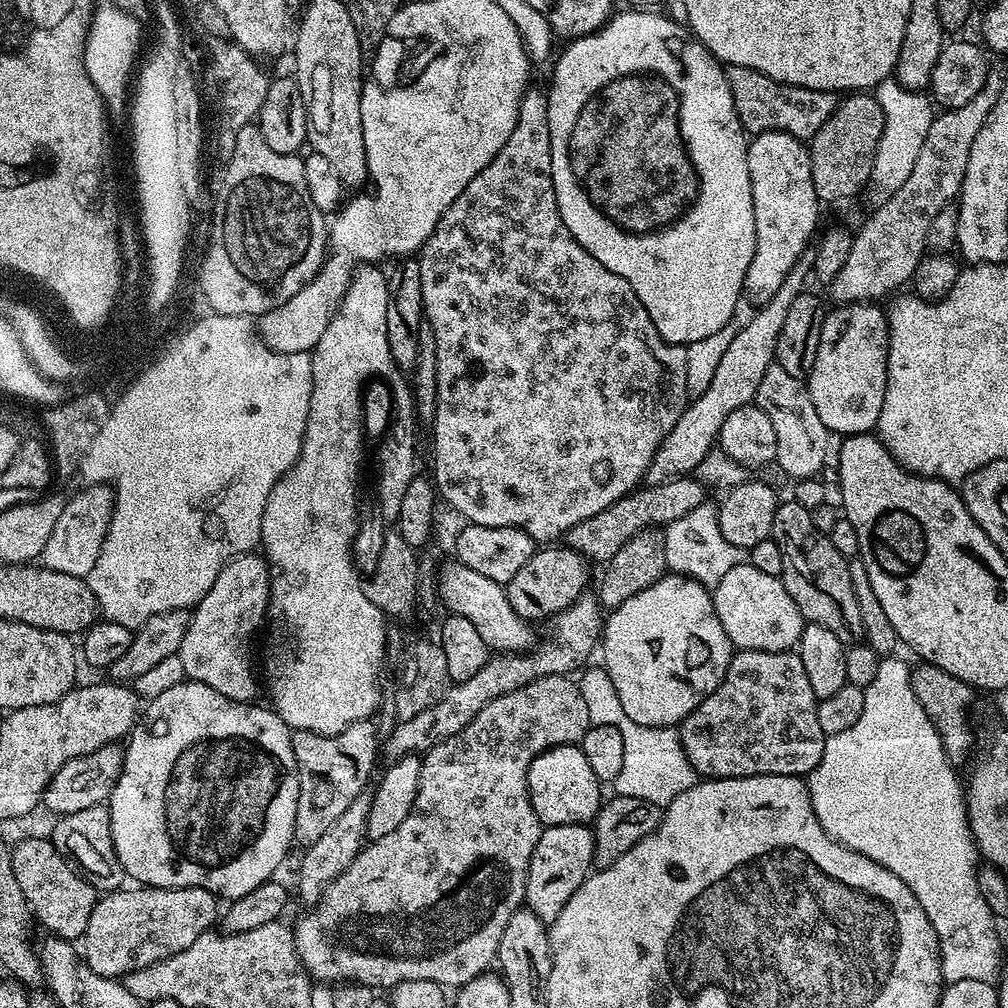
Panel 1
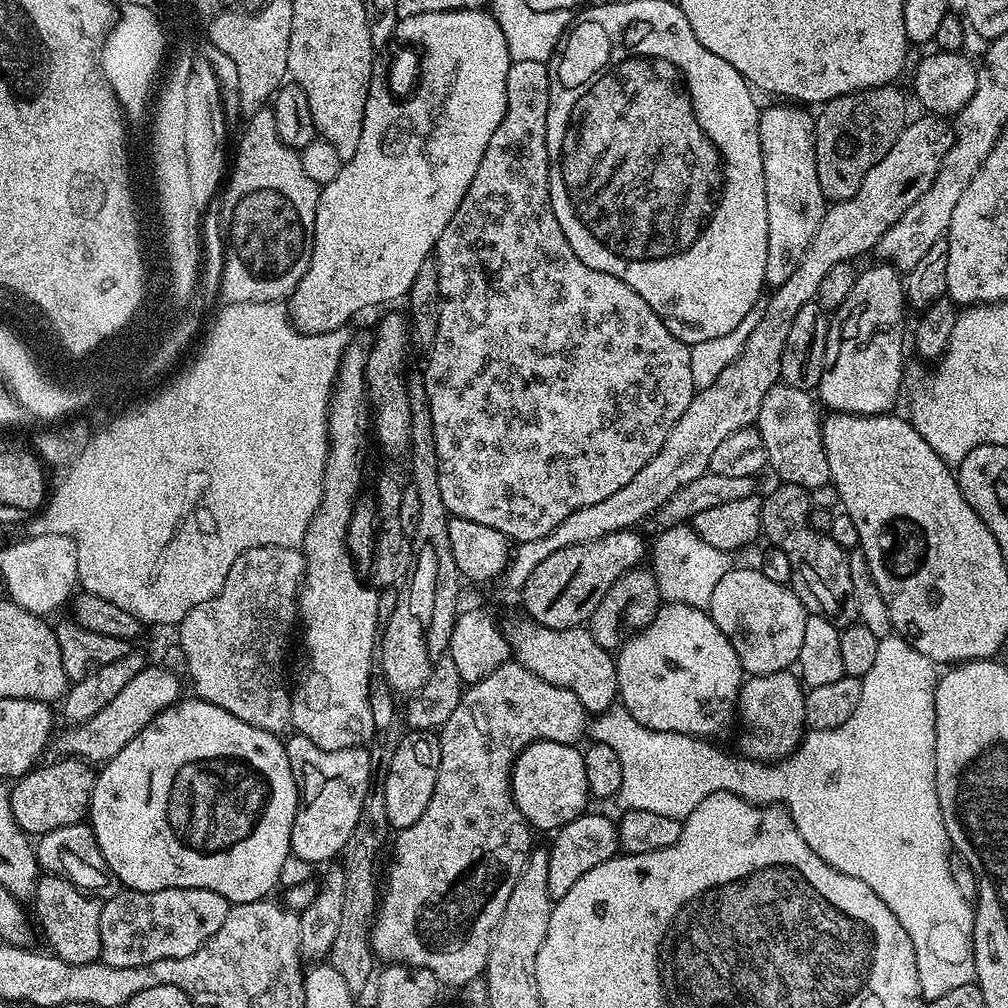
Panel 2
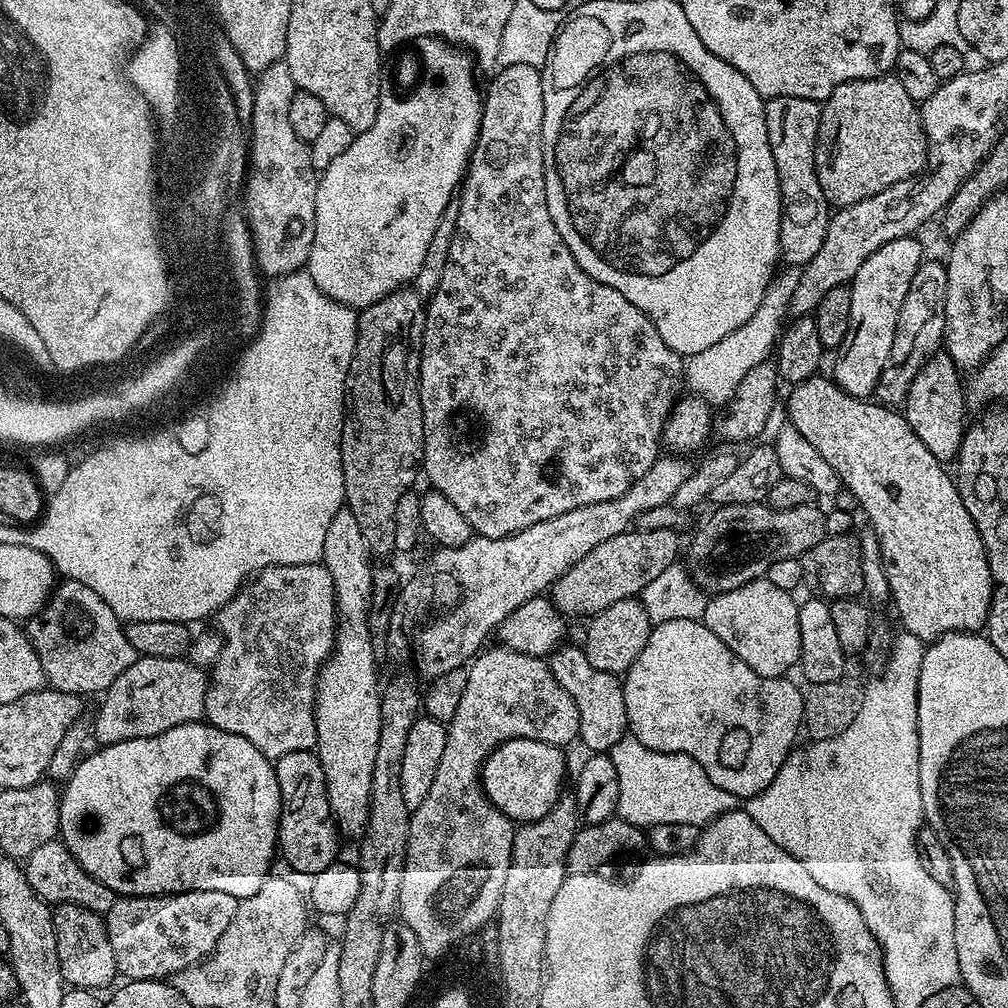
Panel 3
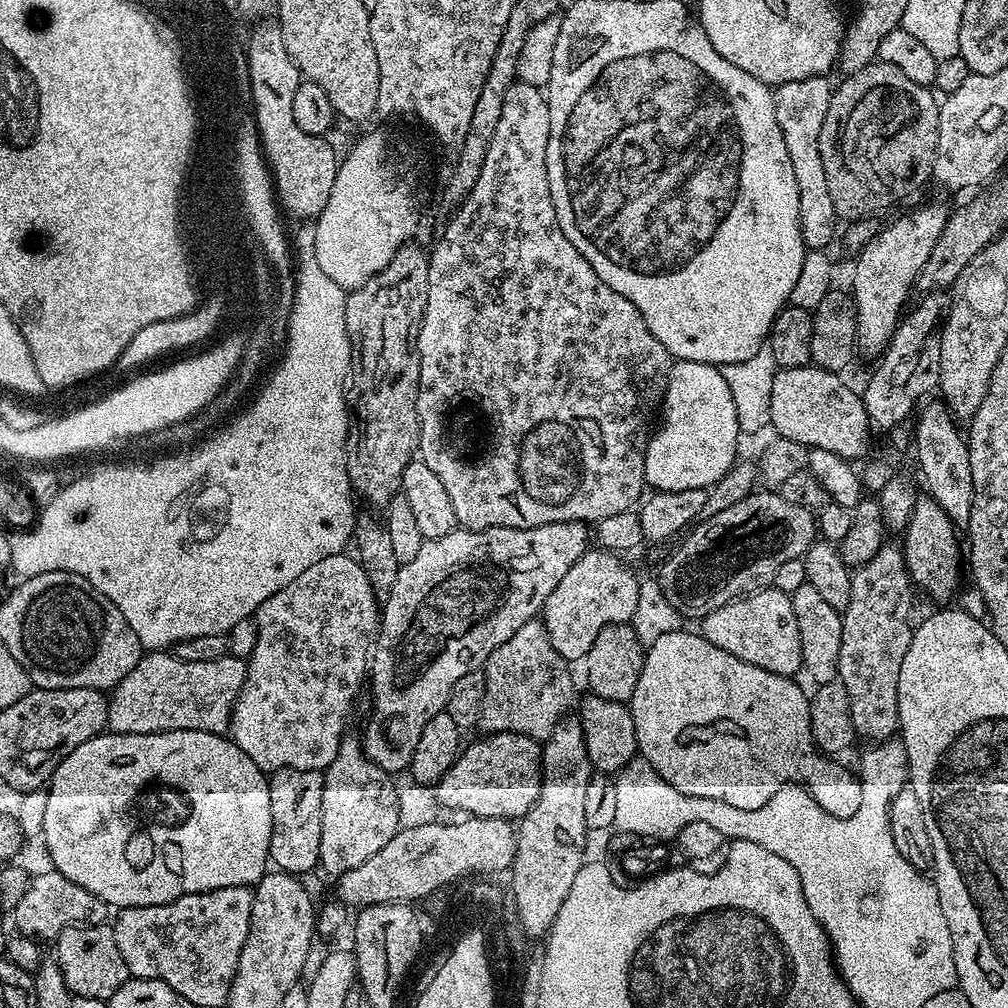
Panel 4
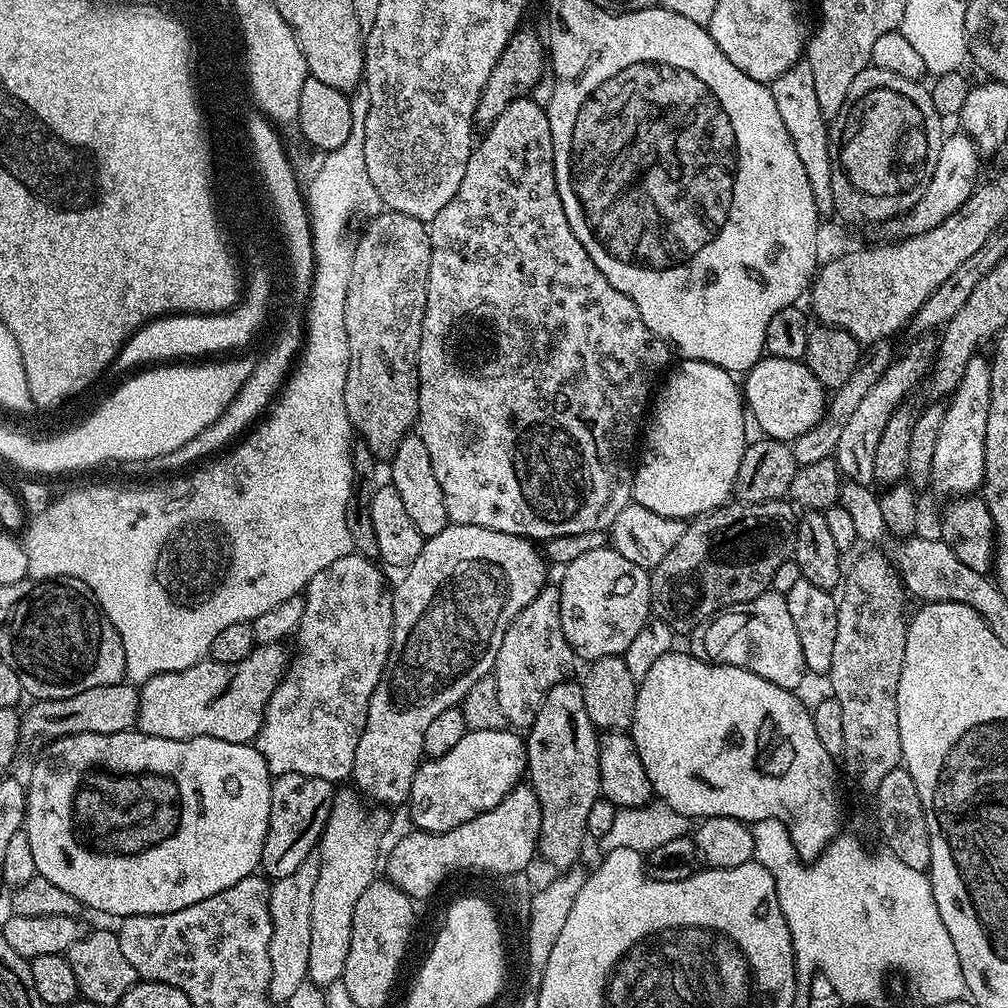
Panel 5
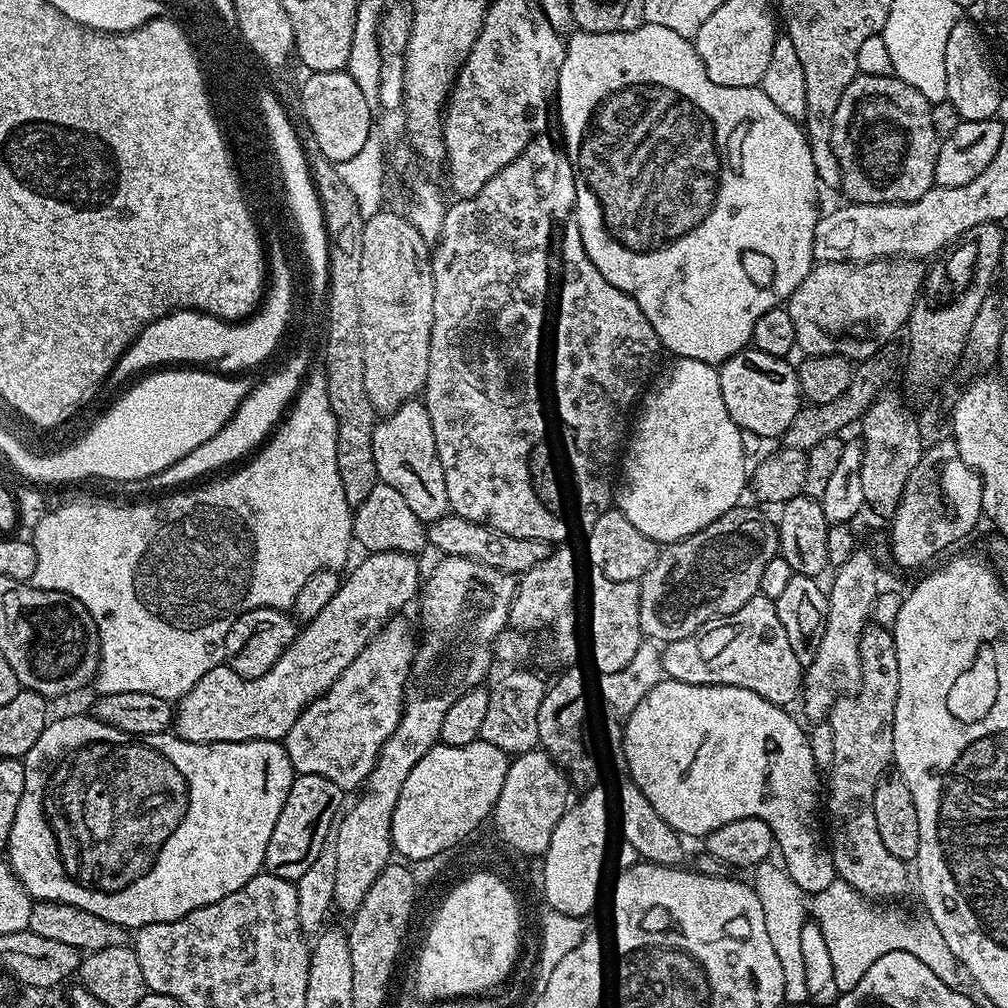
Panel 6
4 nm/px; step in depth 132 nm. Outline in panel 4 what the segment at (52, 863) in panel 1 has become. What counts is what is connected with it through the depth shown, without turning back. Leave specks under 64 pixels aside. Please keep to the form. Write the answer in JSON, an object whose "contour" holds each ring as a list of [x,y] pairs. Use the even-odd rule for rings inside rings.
{"contour":[[[107,923],[75,924],[56,936],[54,947],[56,965],[62,970],[68,991],[73,996],[107,1002],[130,979],[126,962],[122,962],[122,953],[118,951],[118,942]]]}

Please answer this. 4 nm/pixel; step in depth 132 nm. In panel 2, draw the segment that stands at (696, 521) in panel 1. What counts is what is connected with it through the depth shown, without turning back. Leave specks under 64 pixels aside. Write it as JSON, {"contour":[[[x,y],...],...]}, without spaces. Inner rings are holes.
{"contour":[[[688,524],[665,528],[659,534],[661,536],[650,546],[650,567],[658,582],[661,601],[707,609],[714,586],[718,586],[722,574],[730,567],[729,553],[710,546],[710,542],[702,542]]]}

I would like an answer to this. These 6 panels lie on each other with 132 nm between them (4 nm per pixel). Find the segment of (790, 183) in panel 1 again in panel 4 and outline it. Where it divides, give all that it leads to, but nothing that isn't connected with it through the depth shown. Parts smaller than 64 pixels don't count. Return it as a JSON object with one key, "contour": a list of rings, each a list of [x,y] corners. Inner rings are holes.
{"contour":[[[827,75],[800,78],[798,82],[775,85],[772,101],[776,107],[778,130],[786,142],[790,166],[794,168],[794,179],[798,184],[798,218],[805,249],[824,250],[836,236],[838,217],[830,190],[826,187],[826,170],[822,170],[822,154],[818,150],[818,134],[822,134],[822,122],[830,106],[833,85],[828,84]]]}

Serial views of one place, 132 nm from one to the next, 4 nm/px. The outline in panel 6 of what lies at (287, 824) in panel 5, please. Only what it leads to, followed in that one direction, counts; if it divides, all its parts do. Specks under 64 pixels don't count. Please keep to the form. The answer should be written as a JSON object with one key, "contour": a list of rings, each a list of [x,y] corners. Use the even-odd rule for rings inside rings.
{"contour":[[[318,774],[297,775],[292,781],[290,792],[286,794],[282,812],[274,822],[274,832],[270,834],[270,842],[266,842],[263,871],[293,882],[302,878],[310,862],[318,858],[321,846],[326,842],[327,836],[324,835],[327,832],[329,835],[341,811],[340,796],[342,796],[342,789]]]}

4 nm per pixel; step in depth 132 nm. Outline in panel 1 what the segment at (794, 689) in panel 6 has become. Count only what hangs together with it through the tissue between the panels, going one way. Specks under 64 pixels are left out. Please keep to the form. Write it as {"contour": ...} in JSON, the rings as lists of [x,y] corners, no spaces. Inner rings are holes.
{"contour":[[[741,562],[724,575],[711,594],[718,622],[722,622],[722,630],[726,630],[733,649],[787,652],[799,645],[806,621],[781,577],[762,574],[752,564]]]}

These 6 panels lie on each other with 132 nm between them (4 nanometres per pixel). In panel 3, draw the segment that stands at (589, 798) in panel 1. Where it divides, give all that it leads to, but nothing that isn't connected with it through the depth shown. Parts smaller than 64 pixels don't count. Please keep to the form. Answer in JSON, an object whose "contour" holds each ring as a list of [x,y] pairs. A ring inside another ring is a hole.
{"contour":[[[511,740],[498,746],[480,769],[480,784],[490,802],[513,822],[529,824],[560,802],[568,764],[555,743],[546,740]]]}

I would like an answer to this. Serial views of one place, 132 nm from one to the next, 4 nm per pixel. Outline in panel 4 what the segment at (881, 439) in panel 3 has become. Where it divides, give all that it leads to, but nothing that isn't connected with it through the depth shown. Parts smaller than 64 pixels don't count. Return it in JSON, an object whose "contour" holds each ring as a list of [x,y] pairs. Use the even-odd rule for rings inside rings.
{"contour":[[[809,366],[806,368],[781,368],[777,371],[770,390],[771,427],[776,436],[790,438],[795,444],[803,444],[805,448],[821,448],[830,450],[830,454],[838,454],[845,458],[864,456],[868,452],[868,432],[870,425],[864,397],[859,391],[844,385],[843,375],[827,372],[824,368]],[[930,498],[917,499],[916,504],[912,508],[912,513],[908,518],[908,527],[905,528],[902,533],[902,547],[904,549],[904,561],[906,562],[906,566],[908,567],[908,577],[909,579],[912,580],[913,585],[915,585],[915,587],[919,589],[919,591],[921,588],[921,590],[924,591],[925,594],[928,595],[929,598],[932,600],[944,600],[940,602],[948,602],[951,601],[948,599],[950,599],[952,595],[953,599],[953,597],[955,597],[957,593],[961,591],[962,583],[960,584],[960,564],[962,568],[962,540],[961,537],[960,540],[958,537],[956,537],[956,532],[958,532],[957,525],[953,524],[952,519],[950,519],[950,517],[948,517],[946,513],[944,513],[944,511],[942,510],[942,506],[938,506]]]}

